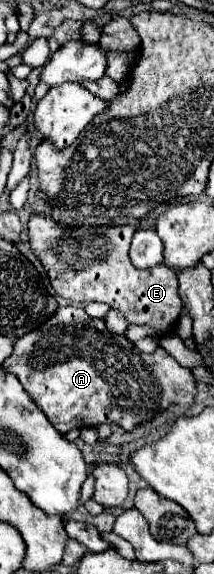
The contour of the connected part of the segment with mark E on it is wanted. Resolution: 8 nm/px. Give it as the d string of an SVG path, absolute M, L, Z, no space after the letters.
M41 215L29 219L29 239L31 249L41 259L49 273L53 289L77 303L107 303L125 315L129 323L149 325L161 333L171 333L175 329L177 317L182 310L178 295L178 278L175 271L165 265L151 269L137 269L129 259L129 243L135 229L123 227L59 227L55 221Z

